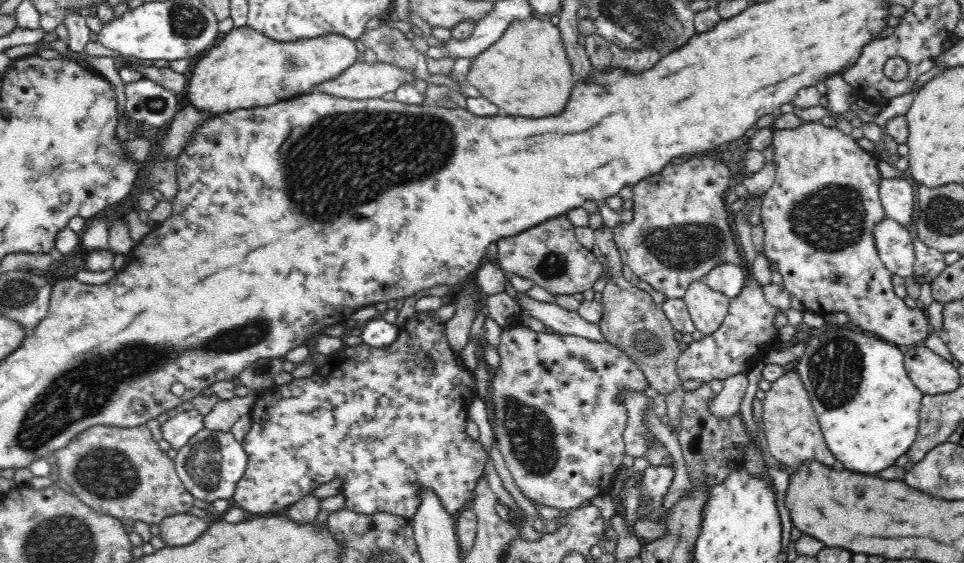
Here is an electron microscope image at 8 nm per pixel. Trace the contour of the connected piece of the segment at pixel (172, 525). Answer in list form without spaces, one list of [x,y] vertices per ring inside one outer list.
[[[189,513],[169,516],[159,524],[159,536],[168,547],[184,546],[194,542],[212,522]]]

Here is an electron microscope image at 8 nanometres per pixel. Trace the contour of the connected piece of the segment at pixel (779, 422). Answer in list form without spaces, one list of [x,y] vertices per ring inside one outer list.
[[[795,370],[785,372],[778,380],[771,382],[771,387],[760,394],[760,397],[764,423],[762,433],[767,439],[768,452],[772,457],[795,469],[807,460],[818,460],[826,466],[842,468],[842,464],[838,464],[838,460],[832,456],[824,442],[810,395],[806,392],[806,387]]]

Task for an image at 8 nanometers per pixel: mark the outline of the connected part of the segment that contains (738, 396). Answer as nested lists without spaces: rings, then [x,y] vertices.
[[[740,372],[723,381],[722,390],[709,402],[709,411],[718,420],[726,420],[740,410],[740,402],[748,388],[747,372]]]

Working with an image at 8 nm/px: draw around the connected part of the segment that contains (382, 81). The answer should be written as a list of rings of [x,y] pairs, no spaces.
[[[357,60],[340,76],[318,84],[312,91],[345,99],[381,99],[386,92],[395,92],[400,84],[412,84],[416,80],[410,69],[380,61],[368,64],[364,60]]]

